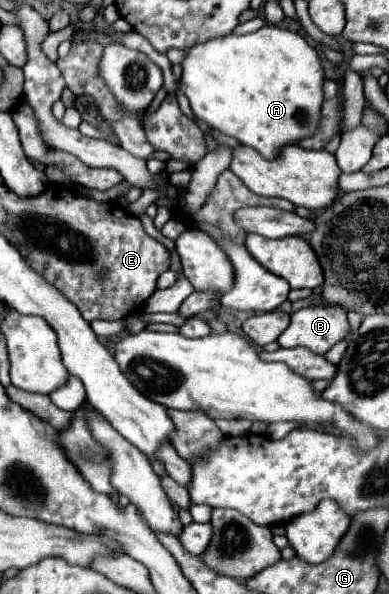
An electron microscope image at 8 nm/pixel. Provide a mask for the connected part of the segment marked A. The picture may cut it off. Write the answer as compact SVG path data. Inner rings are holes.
M267 24L251 34L229 34L189 46L181 62L179 90L189 98L191 110L199 120L237 138L241 144L255 148L269 160L277 158L281 146L297 144L297 140L311 136L317 130L323 104L323 80L325 74L315 48L311 48L303 36Z

